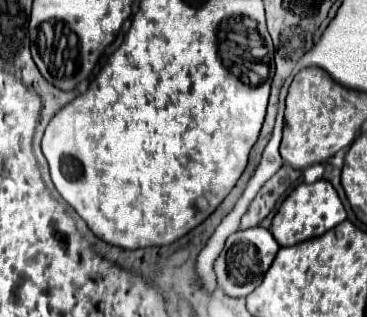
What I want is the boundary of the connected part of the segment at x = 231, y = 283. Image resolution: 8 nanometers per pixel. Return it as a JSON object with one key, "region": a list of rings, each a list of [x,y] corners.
{"region":[[[251,227],[251,229],[229,235],[223,251],[219,253],[215,261],[217,285],[227,297],[247,297],[251,291],[255,291],[261,285],[277,251],[279,251],[279,243],[271,235],[271,231],[265,227]]]}

